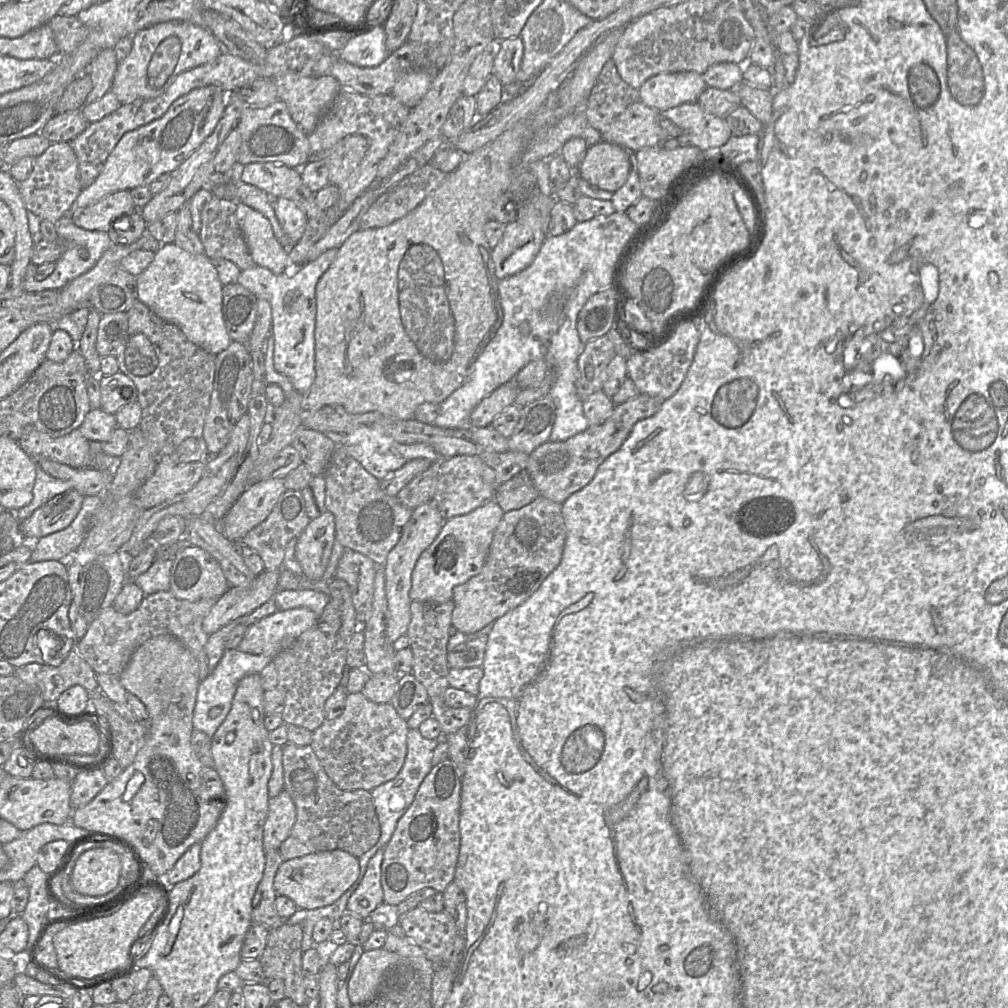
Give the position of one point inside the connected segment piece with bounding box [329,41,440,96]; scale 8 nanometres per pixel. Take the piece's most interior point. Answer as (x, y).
(412, 57)

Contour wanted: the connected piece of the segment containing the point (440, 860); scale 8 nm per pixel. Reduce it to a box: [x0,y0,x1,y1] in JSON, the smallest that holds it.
[381,759,462,905]

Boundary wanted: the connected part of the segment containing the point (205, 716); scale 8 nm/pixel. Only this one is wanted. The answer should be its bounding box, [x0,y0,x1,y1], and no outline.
[192,648,272,738]

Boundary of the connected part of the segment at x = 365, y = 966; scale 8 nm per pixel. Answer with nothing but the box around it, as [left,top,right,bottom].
[348,948,401,1005]

